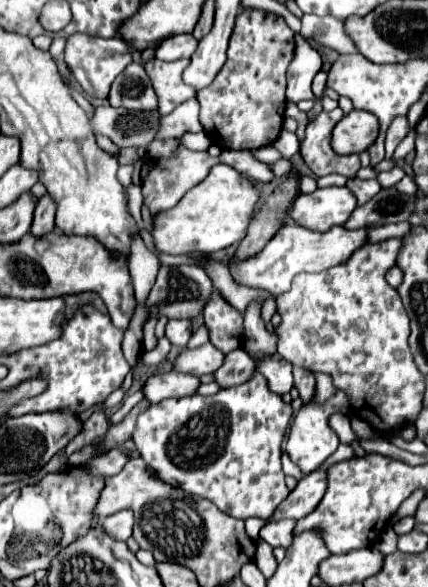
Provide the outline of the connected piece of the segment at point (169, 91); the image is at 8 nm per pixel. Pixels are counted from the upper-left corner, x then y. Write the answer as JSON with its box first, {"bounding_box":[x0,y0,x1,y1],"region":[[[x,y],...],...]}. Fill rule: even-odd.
{"bounding_box":[144,59,196,115],"region":[[[152,59],[144,67],[152,79],[154,91],[158,95],[160,103],[160,115],[172,113],[180,103],[194,99],[196,91],[190,89],[182,81],[182,71],[188,67],[190,59],[178,59],[178,61],[160,61]]]}

